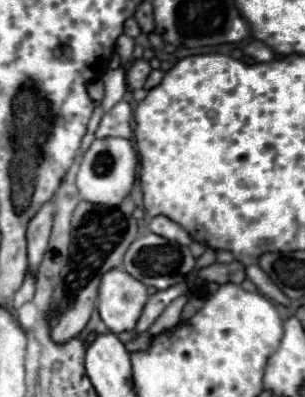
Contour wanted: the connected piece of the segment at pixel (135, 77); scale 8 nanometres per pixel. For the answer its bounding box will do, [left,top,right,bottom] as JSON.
[127,60,151,90]

